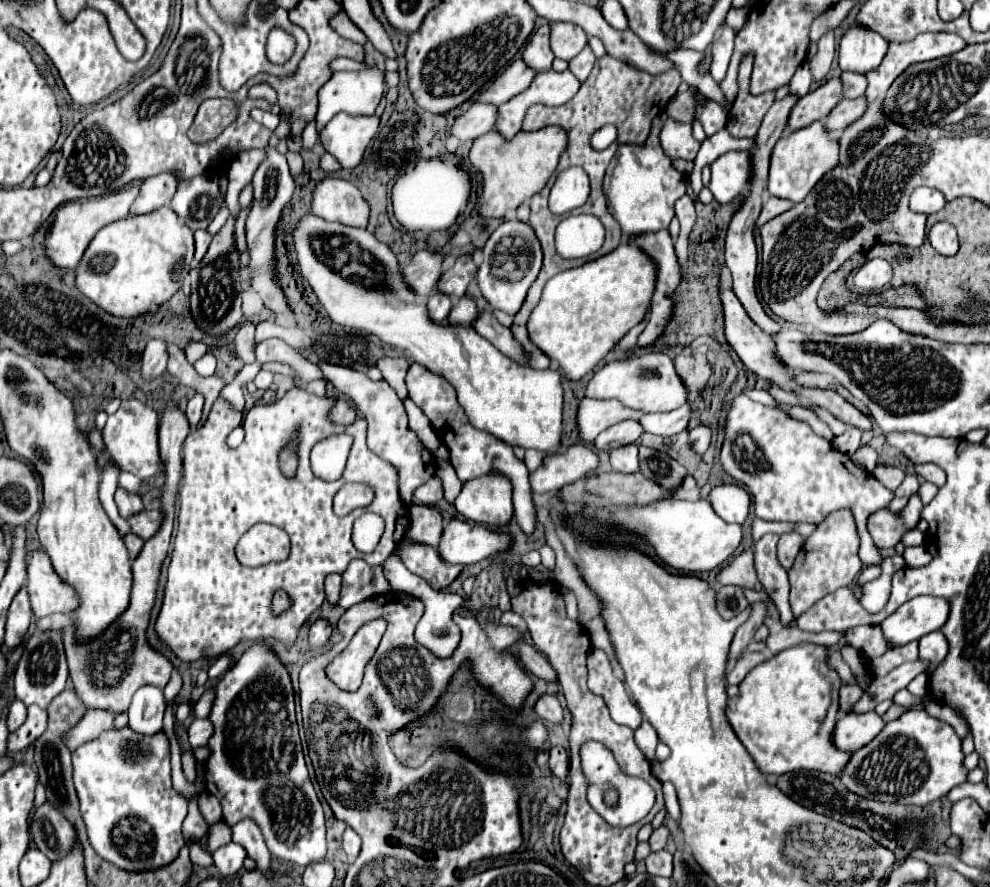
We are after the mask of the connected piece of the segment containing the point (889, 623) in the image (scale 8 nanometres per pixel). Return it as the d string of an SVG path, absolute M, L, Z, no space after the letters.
M922 596L902 604L882 622L884 638L894 646L904 646L912 640L940 630L948 620L948 600Z

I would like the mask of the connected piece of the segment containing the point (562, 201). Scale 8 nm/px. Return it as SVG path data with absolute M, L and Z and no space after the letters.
M574 166L558 174L552 190L550 190L550 210L554 214L566 214L574 208L580 208L590 194L588 174Z

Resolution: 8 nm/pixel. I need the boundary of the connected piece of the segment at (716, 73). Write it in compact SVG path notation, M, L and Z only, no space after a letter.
M724 30L724 32L720 32L720 36L712 44L710 72L712 72L716 82L720 82L726 74L726 68L728 68L730 56L732 56L732 48L734 48L734 36L736 34L732 30Z

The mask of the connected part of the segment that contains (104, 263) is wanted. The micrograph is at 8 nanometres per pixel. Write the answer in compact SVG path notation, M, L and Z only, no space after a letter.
M164 206L152 214L130 216L104 226L92 238L76 268L76 288L80 288L88 300L94 300L102 312L120 318L138 318L158 310L182 288L174 266L192 256L192 230Z

